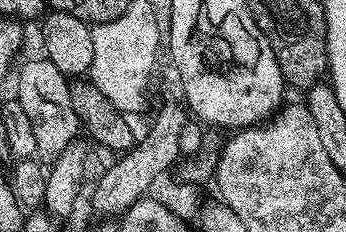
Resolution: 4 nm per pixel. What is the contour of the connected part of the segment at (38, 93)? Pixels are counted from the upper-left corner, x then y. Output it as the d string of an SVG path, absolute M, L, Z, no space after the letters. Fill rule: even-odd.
M38 56L27 62L19 70L19 94L17 101L25 108L29 124L33 124L33 136L37 136L37 151L40 155L48 154L53 160L65 148L69 148L81 134L79 117L73 112L71 103L71 82L68 75L57 72L56 66L46 56Z

